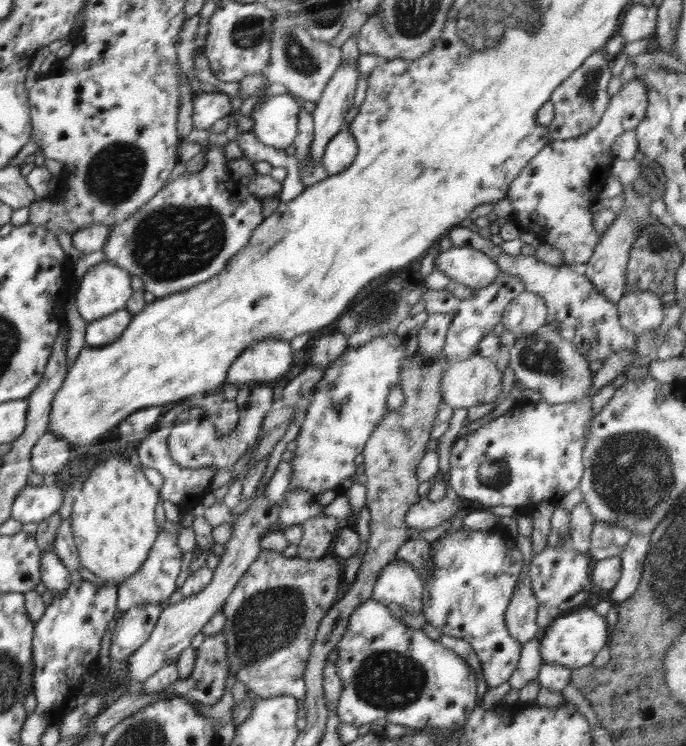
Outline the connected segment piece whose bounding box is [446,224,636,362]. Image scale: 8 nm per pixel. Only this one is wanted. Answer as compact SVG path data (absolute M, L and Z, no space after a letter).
M464 224L454 227L446 236L452 240L453 246L474 247L492 257L500 265L500 272L520 277L524 290L544 299L547 308L546 324L556 327L558 333L574 343L574 349L580 351L589 362L596 359L604 361L614 352L635 348L633 334L620 325L615 303L602 296L586 277L586 264L553 266L536 260L535 256L521 253L510 255L502 252L502 248L492 243L489 238L472 232Z

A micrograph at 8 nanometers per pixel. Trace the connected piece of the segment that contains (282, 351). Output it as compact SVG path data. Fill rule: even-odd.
M264 337L252 341L226 373L226 383L261 382L276 383L292 366L290 341L280 337Z

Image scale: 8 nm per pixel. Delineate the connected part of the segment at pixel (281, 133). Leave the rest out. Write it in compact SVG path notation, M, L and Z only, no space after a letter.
M290 93L265 99L252 111L254 126L251 130L266 146L288 148L298 134L301 107L301 101Z

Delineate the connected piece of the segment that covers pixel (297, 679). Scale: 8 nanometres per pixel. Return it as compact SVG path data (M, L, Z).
M261 550L258 558L252 562L223 604L222 611L226 615L226 622L221 631L226 637L224 645L228 655L228 675L235 675L245 684L249 692L256 693L266 700L278 696L304 698L306 695L304 673L310 658L310 649L314 645L320 621L332 608L341 592L344 565L341 557L306 560L299 558L298 555L286 558L275 550Z

